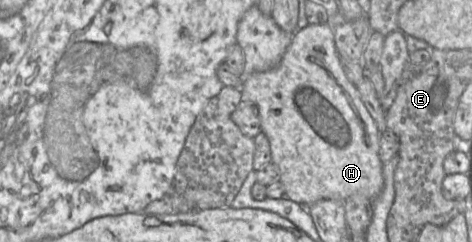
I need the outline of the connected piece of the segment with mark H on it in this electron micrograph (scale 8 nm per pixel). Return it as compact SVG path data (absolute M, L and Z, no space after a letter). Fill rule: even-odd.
M329 23L308 24L305 27L298 28L292 35L290 46L286 50L281 62L276 67L264 72L246 75L241 83L242 100L252 102L258 108L262 132L266 134L270 142L272 162L278 167L279 181L285 187L285 197L306 208L322 199L345 201L352 195L362 195L370 200L374 200L381 193L384 186L384 163L379 156L381 132L364 105L357 86L348 79L344 71L341 58L335 46L333 30Z

